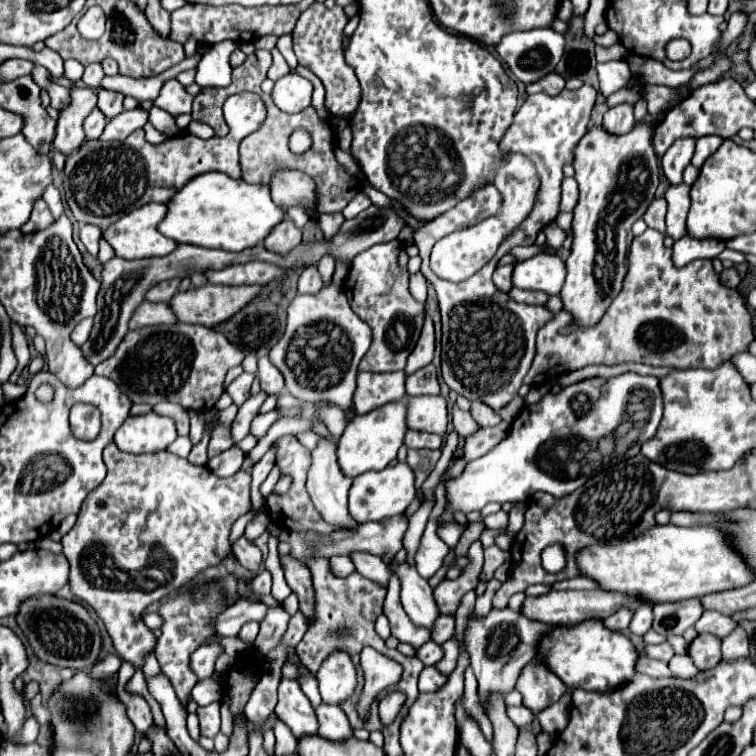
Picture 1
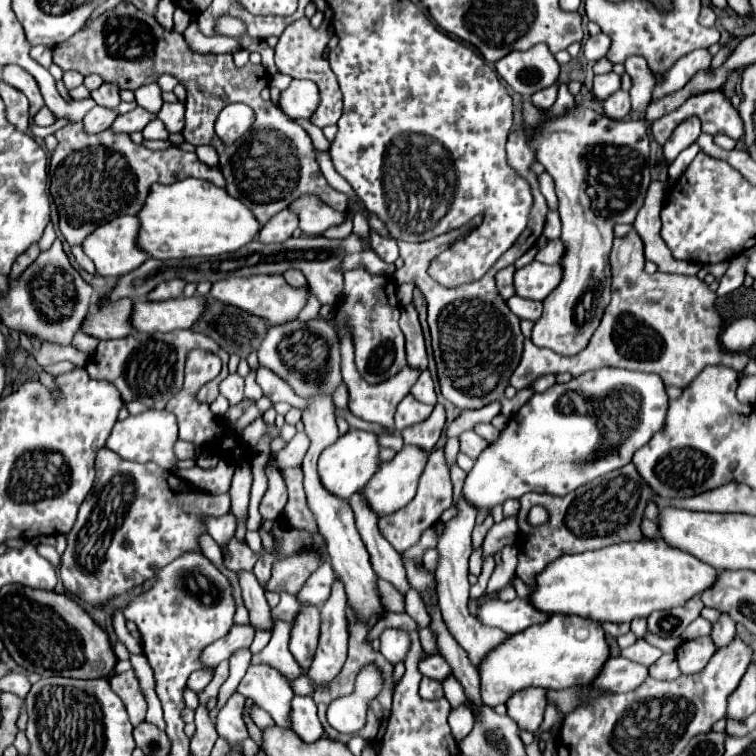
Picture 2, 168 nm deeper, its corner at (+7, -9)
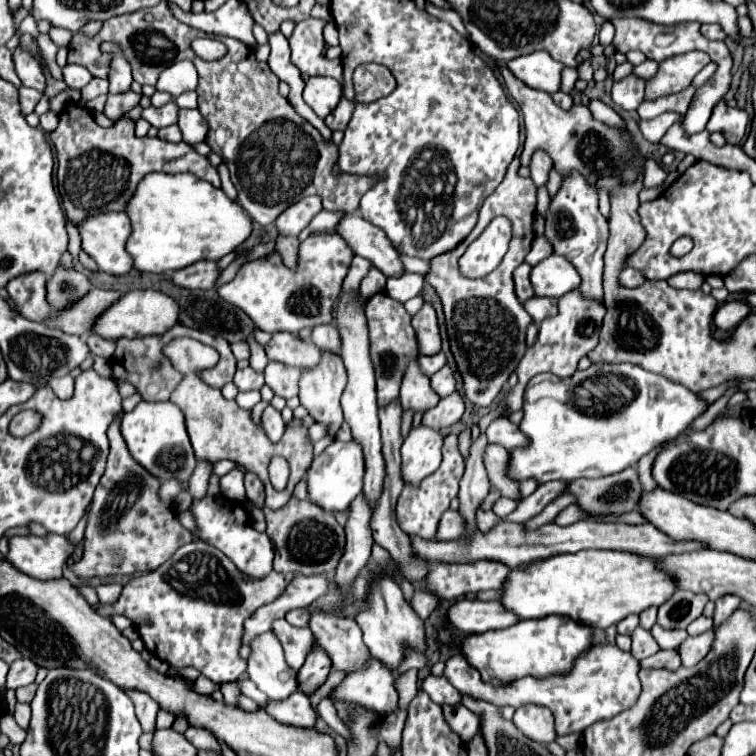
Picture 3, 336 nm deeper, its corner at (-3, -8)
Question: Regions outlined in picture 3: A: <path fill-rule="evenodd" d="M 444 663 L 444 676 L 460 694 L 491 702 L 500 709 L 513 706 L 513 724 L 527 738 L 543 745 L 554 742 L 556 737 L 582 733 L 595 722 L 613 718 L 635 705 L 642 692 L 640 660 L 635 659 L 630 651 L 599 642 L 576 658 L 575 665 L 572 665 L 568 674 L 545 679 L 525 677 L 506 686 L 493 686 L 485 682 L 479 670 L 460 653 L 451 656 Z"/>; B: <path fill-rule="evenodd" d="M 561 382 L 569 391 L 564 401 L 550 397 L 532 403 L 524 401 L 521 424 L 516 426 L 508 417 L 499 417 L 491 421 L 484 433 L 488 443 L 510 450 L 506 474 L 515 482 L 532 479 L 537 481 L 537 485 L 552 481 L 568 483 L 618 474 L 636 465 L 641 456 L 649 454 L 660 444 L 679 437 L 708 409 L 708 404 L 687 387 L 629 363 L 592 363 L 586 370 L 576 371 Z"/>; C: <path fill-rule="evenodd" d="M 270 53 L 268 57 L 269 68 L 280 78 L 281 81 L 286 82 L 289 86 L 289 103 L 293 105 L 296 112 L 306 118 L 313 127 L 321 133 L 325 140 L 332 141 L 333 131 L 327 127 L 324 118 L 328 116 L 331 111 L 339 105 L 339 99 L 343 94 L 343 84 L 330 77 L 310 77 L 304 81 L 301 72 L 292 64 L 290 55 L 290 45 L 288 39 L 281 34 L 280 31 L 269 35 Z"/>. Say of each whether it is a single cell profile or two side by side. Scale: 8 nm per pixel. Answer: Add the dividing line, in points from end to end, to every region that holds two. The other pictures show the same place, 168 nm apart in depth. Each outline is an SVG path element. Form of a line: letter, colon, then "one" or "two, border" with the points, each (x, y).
A: two, border (515, 709), (526, 703), (544, 705), (552, 713), (556, 736)
B: two, border (518, 426), (520, 432), (526, 438), (526, 442), (522, 446), (517, 446), (510, 450)
C: two, border (305, 81), (301, 93), (302, 99), (323, 119)

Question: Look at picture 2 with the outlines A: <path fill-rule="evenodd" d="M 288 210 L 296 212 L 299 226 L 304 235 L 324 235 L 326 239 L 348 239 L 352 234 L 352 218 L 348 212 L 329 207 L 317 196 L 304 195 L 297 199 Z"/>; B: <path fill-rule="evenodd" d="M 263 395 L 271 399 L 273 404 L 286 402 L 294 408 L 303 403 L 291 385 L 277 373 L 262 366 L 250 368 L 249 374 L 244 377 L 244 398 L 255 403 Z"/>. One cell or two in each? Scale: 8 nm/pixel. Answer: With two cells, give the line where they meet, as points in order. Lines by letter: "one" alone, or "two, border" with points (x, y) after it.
A: two, border (349, 215), (346, 221), (330, 227), (321, 234)
B: two, border (256, 368), (255, 381), (263, 394)

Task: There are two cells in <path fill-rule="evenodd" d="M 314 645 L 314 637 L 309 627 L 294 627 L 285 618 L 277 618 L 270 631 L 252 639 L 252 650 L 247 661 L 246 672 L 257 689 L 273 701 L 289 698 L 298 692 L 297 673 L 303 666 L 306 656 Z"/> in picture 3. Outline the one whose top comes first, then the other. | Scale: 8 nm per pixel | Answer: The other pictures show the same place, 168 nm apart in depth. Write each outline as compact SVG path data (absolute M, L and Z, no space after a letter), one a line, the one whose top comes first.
M277 618L270 627L283 650L285 661L293 670L299 671L306 656L314 645L314 637L309 627L294 627L285 618Z
M273 631L252 639L250 649L246 672L260 692L273 701L281 701L298 692L298 671L285 661L284 650Z

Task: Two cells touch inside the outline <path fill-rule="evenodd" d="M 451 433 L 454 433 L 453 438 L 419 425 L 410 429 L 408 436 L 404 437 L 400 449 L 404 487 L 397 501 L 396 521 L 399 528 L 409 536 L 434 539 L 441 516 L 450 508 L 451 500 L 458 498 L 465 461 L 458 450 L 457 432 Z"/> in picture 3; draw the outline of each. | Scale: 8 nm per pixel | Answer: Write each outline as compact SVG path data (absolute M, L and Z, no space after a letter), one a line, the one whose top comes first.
M423 425L410 429L400 449L404 484L419 487L425 478L439 468L445 435Z
M453 431L451 433L454 433L453 438L449 438L449 435L444 437L442 461L439 468L431 476L425 478L419 487L404 484L401 495L399 495L396 507L396 521L399 528L409 536L417 535L419 538L426 540L434 539L441 516L450 508L451 500L458 498L465 461L458 450L457 432Z

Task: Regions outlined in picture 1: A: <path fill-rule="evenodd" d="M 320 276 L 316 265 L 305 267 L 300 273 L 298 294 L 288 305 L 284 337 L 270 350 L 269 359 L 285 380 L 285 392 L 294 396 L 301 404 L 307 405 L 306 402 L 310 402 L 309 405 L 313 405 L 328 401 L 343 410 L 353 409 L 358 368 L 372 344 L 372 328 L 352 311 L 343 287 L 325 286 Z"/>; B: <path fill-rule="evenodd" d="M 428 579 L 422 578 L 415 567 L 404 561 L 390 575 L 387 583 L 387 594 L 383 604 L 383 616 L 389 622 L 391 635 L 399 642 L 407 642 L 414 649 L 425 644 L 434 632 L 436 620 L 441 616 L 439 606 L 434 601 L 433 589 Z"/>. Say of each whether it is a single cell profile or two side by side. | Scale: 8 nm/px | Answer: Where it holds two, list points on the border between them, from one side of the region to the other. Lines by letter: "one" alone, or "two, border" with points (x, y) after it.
A: two, border (324, 285), (314, 294), (298, 293)
B: two, border (392, 574), (399, 578), (399, 598), (405, 614), (416, 626), (426, 628), (429, 632)

